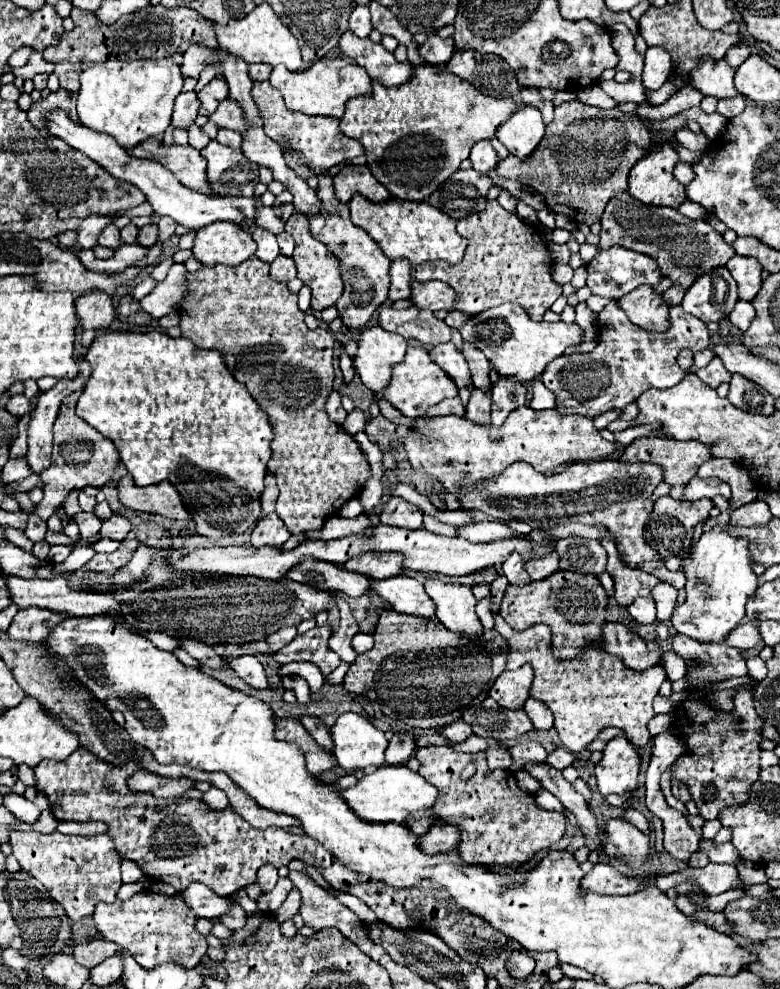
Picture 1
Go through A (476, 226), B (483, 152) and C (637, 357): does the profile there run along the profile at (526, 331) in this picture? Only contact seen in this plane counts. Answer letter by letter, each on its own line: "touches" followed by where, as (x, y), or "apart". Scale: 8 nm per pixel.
A: touches (510, 302)
B: apart
C: touches (549, 363)

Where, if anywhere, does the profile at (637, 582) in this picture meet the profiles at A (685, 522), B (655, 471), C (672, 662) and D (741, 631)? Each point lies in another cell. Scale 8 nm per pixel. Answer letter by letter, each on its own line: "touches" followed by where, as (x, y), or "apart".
A: apart
B: touches (619, 556)
C: apart
D: apart

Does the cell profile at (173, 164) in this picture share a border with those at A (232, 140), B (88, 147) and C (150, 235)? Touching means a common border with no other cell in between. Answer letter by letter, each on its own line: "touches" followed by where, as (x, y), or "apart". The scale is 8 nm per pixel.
A: apart
B: touches (169, 171)
C: apart

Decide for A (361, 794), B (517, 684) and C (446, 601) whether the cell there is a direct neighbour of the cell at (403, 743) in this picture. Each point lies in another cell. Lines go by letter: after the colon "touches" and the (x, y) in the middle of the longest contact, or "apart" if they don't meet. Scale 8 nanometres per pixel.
A: touches (395, 764)
B: apart
C: apart

